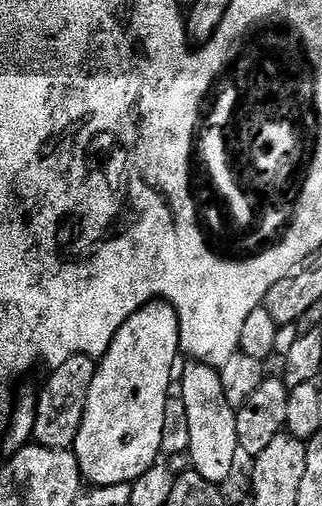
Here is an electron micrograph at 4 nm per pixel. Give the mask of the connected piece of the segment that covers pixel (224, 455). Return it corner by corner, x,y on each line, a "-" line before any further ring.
189,363
184,377
179,377
178,392
184,395
184,412
188,415
188,452
192,455
191,467
202,478
212,484
223,485
224,480
232,476
232,467
236,464
236,456
240,452
238,442
238,426
236,425
237,409
233,401
228,399
220,374
210,364

